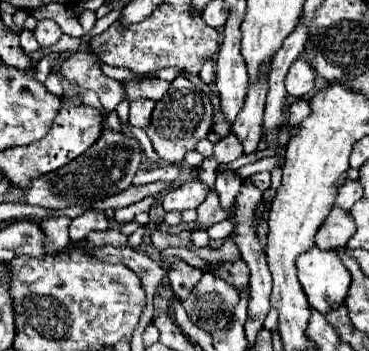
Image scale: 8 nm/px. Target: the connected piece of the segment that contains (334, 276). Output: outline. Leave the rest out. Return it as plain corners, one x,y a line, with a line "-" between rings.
313,247
309,253
297,257
297,269
299,283
315,311
325,315
345,301
351,285
351,273
337,253
325,253

